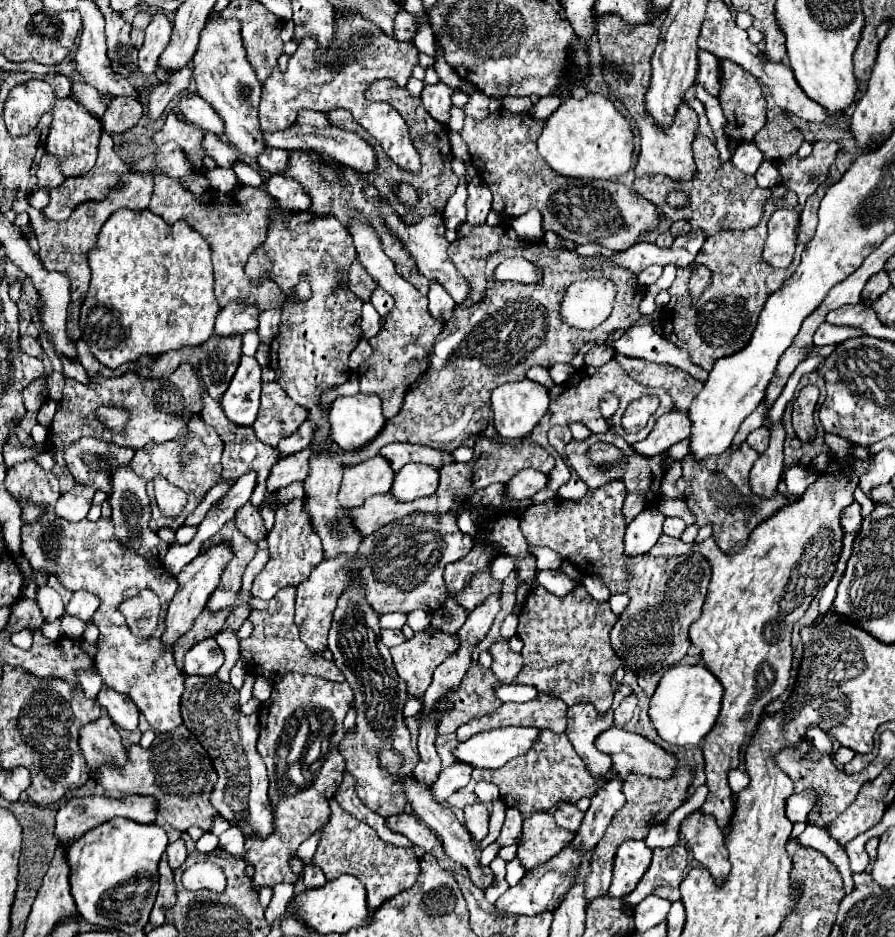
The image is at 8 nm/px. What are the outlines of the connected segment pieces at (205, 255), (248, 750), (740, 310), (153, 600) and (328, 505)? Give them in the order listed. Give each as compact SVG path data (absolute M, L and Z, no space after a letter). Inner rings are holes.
M120 208L104 222L96 246L88 252L88 266L92 280L80 310L80 330L90 352L104 366L118 368L124 362L136 362L142 354L158 356L168 350L198 346L214 334L214 320L220 306L212 290L210 246L186 222L168 224L150 210L134 212Z
M186 676L182 694L184 726L210 752L218 772L218 784L212 792L212 806L222 818L240 828L244 834L254 834L266 840L276 830L274 806L268 798L268 776L262 758L256 752L260 724L256 716L244 716L238 704L238 692L220 682L216 676Z
M838 150L828 178L806 200L804 210L800 214L798 248L796 248L796 256L794 256L790 268L780 270L780 268L774 268L762 260L762 248L764 248L764 242L768 236L766 224L768 224L772 212L776 212L778 208L784 208L784 206L796 206L796 194L786 192L782 186L774 188L772 198L766 202L766 216L760 220L760 224L756 228L722 230L716 236L706 238L704 248L696 256L696 264L708 264L708 268L712 270L712 286L706 290L704 298L698 304L690 304L690 307L687 307L686 280L676 280L668 290L670 302L666 308L662 308L662 314L660 314L664 333L662 336L666 340L674 342L680 350L688 352L690 358L694 358L694 364L698 364L704 370L710 370L714 360L742 350L744 344L748 344L748 340L752 336L752 330L758 322L758 314L762 312L766 298L782 286L782 280L786 280L794 274L802 248L814 236L814 230L818 226L818 204L820 204L826 188L832 186L836 180L840 180L850 164L852 164L852 156L846 150ZM702 308L708 308L708 310L704 314L698 314L698 310L702 310ZM684 320L687 322L686 328L684 328Z
M142 590L138 596L126 600L120 608L128 628L138 638L152 638L158 628L160 600L152 590Z
M318 450L312 464L310 464L310 474L304 482L304 490L308 494L308 502L306 502L306 510L312 522L314 532L322 538L322 546L324 546L324 554L326 556L338 556L340 552L348 554L348 556L356 556L358 544L360 544L360 536L354 536L354 528L350 528L350 520L346 520L346 510L342 510L342 506L336 500L338 488L342 482L342 466L338 458L332 458L326 450Z

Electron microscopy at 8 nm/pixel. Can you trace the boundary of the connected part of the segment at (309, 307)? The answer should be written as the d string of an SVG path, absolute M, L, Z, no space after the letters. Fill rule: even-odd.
M274 200L270 208L270 226L266 240L250 254L246 264L246 276L250 280L270 278L274 280L290 300L282 308L282 322L280 332L274 338L276 346L276 382L284 388L284 392L296 402L308 408L310 414L316 414L318 410L318 396L322 394L322 388L328 388L330 384L342 384L350 376L348 368L348 356L356 348L362 330L360 330L360 310L362 300L348 288L348 272L350 266L356 262L356 250L350 240L350 234L346 232L346 226L342 226L334 216L328 214L314 214L314 212L282 212L278 202ZM301 274L308 274L312 298L308 302L296 302L294 300L294 288L298 284Z

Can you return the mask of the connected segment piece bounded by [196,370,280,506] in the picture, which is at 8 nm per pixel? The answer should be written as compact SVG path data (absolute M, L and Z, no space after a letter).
M196 370L196 378L198 378L198 384L200 384L200 392L202 392L202 420L206 424L210 424L222 438L224 442L224 454L222 454L222 480L224 482L232 482L232 480L238 480L240 476L244 476L246 472L254 470L258 474L256 478L256 486L254 486L254 492L252 492L252 504L254 506L260 506L262 502L266 500L266 476L270 474L270 468L280 460L280 452L278 448L270 448L266 444L262 444L256 436L254 436L254 430L252 428L238 428L236 424L230 424L230 420L226 420L226 416L222 416L222 406L218 402L214 402L208 392L206 392L206 384L202 382L202 374L200 370Z

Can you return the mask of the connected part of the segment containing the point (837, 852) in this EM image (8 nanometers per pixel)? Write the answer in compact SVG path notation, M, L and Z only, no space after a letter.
M807 824L804 832L796 840L803 846L824 852L838 866L842 882L844 882L844 894L850 894L854 890L852 872L850 872L850 866L848 866L848 856L844 852L844 848L828 834L828 830L814 826L814 824Z

